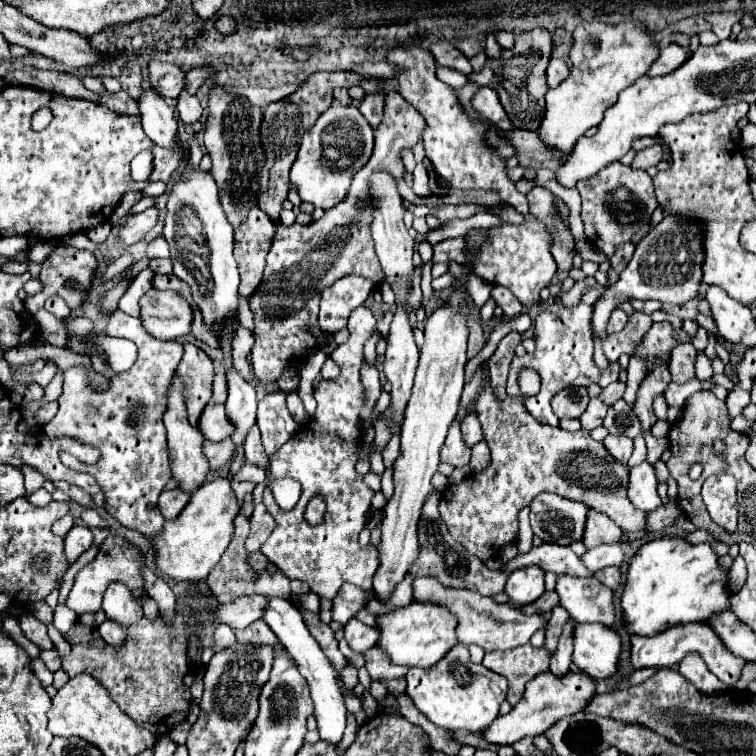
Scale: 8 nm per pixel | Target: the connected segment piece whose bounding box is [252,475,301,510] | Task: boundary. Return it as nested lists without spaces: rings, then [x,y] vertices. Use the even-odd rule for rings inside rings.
[[[266,475],[265,480],[256,485],[252,492],[253,502],[258,495],[263,496],[263,490],[266,486],[270,486],[276,502],[285,510],[292,509],[301,495],[301,485],[297,481],[291,478],[273,479]]]

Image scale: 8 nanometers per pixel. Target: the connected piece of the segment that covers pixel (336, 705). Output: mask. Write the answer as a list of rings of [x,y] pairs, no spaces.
[[[266,597],[270,599],[270,603],[266,603],[266,611],[262,613],[262,621],[266,621],[266,625],[278,635],[280,643],[288,649],[288,653],[294,657],[294,661],[298,663],[298,671],[306,677],[308,685],[310,685],[310,693],[312,693],[312,701],[314,701],[314,717],[318,721],[318,731],[320,731],[320,739],[336,745],[342,739],[344,727],[346,727],[346,707],[344,707],[344,697],[340,693],[340,687],[336,683],[336,669],[330,665],[330,661],[326,659],[326,655],[322,655],[322,649],[318,647],[316,639],[310,635],[302,613],[288,601],[288,599],[280,599],[280,597]]]

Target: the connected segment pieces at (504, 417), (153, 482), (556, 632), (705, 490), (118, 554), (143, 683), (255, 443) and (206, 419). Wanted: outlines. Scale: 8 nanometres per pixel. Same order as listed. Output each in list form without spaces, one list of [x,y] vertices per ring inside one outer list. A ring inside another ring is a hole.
[[[484,385],[484,391],[476,399],[475,411],[492,449],[492,463],[484,471],[466,477],[462,483],[448,485],[438,509],[450,535],[482,563],[496,557],[500,547],[508,541],[516,541],[516,513],[544,491],[582,501],[606,513],[626,531],[644,531],[646,513],[638,511],[626,497],[628,467],[616,463],[604,445],[594,441],[586,429],[570,433],[560,427],[538,423],[520,401],[510,397],[496,401],[490,385]]]
[[[116,311],[106,327],[106,335],[112,337],[126,337],[130,341],[136,343],[138,347],[138,359],[132,365],[130,371],[120,373],[118,377],[110,379],[110,389],[106,393],[96,393],[90,385],[88,385],[88,377],[84,373],[84,369],[68,369],[66,377],[64,377],[64,391],[58,397],[60,409],[56,413],[56,417],[44,425],[44,431],[50,437],[58,437],[58,435],[72,435],[84,443],[90,443],[94,447],[100,449],[102,457],[96,465],[86,465],[78,461],[78,471],[86,471],[90,475],[96,477],[100,489],[106,495],[106,511],[118,519],[124,527],[128,529],[136,529],[142,535],[150,537],[152,533],[162,529],[162,523],[166,521],[164,515],[160,513],[158,507],[158,497],[164,491],[166,483],[172,479],[170,475],[170,453],[166,447],[166,429],[162,425],[162,413],[166,409],[166,389],[172,381],[172,375],[182,359],[182,345],[178,341],[158,341],[152,335],[146,335],[140,319],[130,317],[122,311]]]
[[[560,605],[552,609],[552,617],[550,617],[548,627],[546,627],[546,645],[544,645],[550,653],[556,651],[556,643],[558,643],[558,639],[562,635],[564,625],[568,623],[568,619],[570,619],[570,615]]]
[[[727,473],[712,475],[702,485],[702,499],[712,521],[728,533],[736,529],[736,479]]]
[[[110,533],[100,549],[98,555],[94,557],[94,561],[90,561],[88,565],[84,565],[80,569],[80,573],[74,577],[74,587],[66,599],[66,605],[70,609],[74,609],[78,615],[84,613],[96,613],[102,607],[102,595],[106,591],[106,585],[110,581],[122,581],[128,589],[134,587],[142,587],[142,577],[140,577],[140,563],[142,563],[142,555],[138,553],[138,549],[134,545],[130,545],[126,539]]]
[[[176,605],[176,617],[174,617],[174,631],[176,635],[170,637],[170,633],[166,631],[162,619],[158,617],[156,621],[148,621],[148,619],[142,619],[134,625],[130,625],[128,629],[128,637],[126,637],[126,643],[122,647],[112,647],[108,645],[100,633],[92,627],[84,627],[80,625],[78,621],[72,625],[72,629],[68,631],[68,635],[64,635],[70,643],[76,643],[70,651],[70,657],[68,657],[68,675],[74,677],[82,671],[90,673],[92,677],[96,677],[108,691],[110,691],[110,697],[120,705],[120,709],[132,717],[136,723],[141,723],[140,726],[144,726],[152,733],[156,733],[156,725],[154,723],[160,723],[164,719],[168,719],[170,715],[178,715],[178,721],[186,719],[186,707],[190,709],[190,687],[194,683],[194,669],[188,661],[188,655],[186,655],[186,633],[184,633],[184,625],[190,625],[190,631],[192,633],[198,633],[196,631],[196,625],[194,625],[194,619],[192,619],[192,613],[190,613],[190,607],[184,607],[184,605]]]
[[[256,425],[248,431],[246,443],[244,443],[244,455],[246,455],[246,461],[250,465],[256,465],[260,469],[266,469],[268,467],[268,455],[266,455],[266,451],[262,451],[260,431],[258,431]]]
[[[210,401],[202,411],[202,419],[198,419],[198,429],[208,441],[222,441],[232,433],[232,423],[226,417],[224,405]]]

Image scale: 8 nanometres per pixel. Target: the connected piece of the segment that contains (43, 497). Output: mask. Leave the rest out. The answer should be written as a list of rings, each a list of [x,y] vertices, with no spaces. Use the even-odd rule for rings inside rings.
[[[38,489],[36,493],[32,493],[32,495],[28,495],[26,497],[32,505],[38,505],[38,507],[46,507],[46,505],[50,505],[54,499],[52,499],[52,495],[46,491],[46,489]]]

